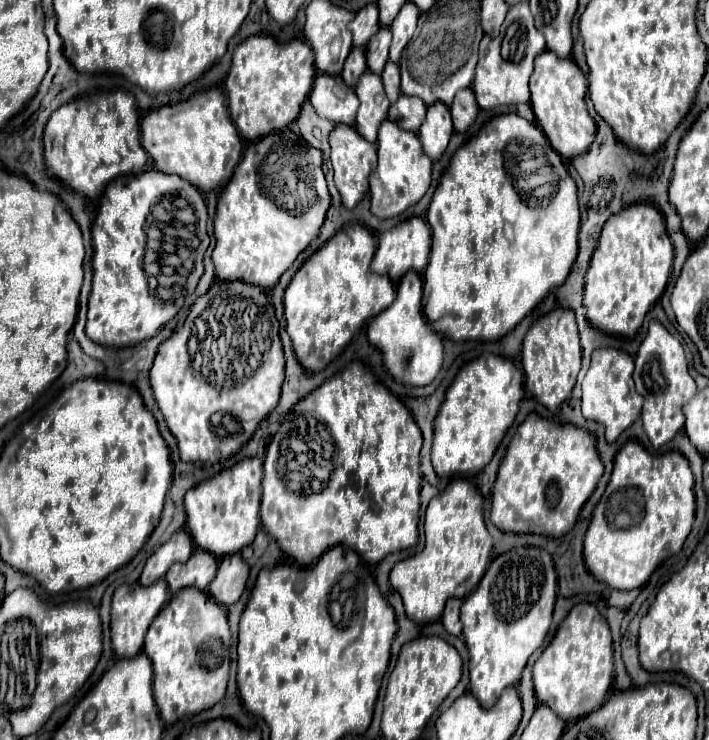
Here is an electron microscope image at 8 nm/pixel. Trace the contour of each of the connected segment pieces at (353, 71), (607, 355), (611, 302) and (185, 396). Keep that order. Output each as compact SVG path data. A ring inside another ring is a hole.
M354 47L352 53L348 55L346 63L344 63L344 71L342 71L342 79L346 85L354 87L360 79L362 73L366 73L368 65L366 65L366 55L364 55L364 49L362 47Z
M606 347L606 349L596 349L596 353L592 353L592 363L582 383L582 415L590 421L604 425L608 443L614 443L620 437L620 433L640 417L642 397L634 389L632 371L634 371L634 361L624 351Z
M634 203L608 221L584 281L584 307L590 325L606 335L634 337L650 307L664 293L672 259L674 249L654 205Z
M242 281L226 283L226 289L218 287L220 283L216 283L216 287L212 287L204 297L196 301L184 325L178 327L174 335L160 345L154 365L150 369L150 383L154 389L156 403L164 413L170 433L178 441L180 457L182 461L192 461L192 463L196 461L218 463L238 453L242 445L254 435L260 421L266 419L268 413L276 409L280 399L280 387L284 381L284 351L278 337L278 319L274 317L274 309L268 303L268 299L262 295L258 287L250 287ZM216 299L218 299L218 317L210 315L208 327L212 327L212 333L218 335L218 339L202 337L202 361L194 361L188 353L188 339L194 333L196 319L202 317L202 313L210 309Z

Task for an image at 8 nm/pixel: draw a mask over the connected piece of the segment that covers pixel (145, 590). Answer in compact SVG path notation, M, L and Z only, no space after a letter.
M164 579L152 583L150 587L142 587L140 583L134 585L120 585L112 597L112 623L110 623L110 637L112 647L118 659L136 657L144 647L144 635L154 621L154 617L160 613L160 609L170 601L170 591Z

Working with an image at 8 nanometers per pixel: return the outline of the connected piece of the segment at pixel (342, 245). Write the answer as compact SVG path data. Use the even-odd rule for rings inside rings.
M350 223L330 241L326 241L326 245L320 247L292 277L284 297L284 317L288 321L286 329L292 339L294 353L306 371L322 371L350 343L356 331L360 331L372 317L392 305L394 285L390 277L380 277L370 271L372 253L376 253L372 233L360 223Z

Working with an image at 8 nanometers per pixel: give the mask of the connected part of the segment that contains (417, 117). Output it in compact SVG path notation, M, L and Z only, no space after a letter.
M400 95L400 99L394 105L390 105L390 111L388 111L388 119L392 123L412 133L418 133L424 117L426 117L424 101L410 95Z

